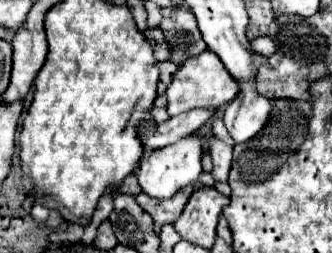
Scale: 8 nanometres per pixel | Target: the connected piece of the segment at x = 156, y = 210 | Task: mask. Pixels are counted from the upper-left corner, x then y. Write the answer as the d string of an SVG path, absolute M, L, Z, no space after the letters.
M193 186L191 188L183 188L183 192L177 192L171 200L151 200L151 196L141 192L135 200L137 200L137 204L141 208L145 208L151 214L151 218L155 220L155 232L159 234L163 224L175 222L181 216L183 206L187 204L191 192L193 192Z

